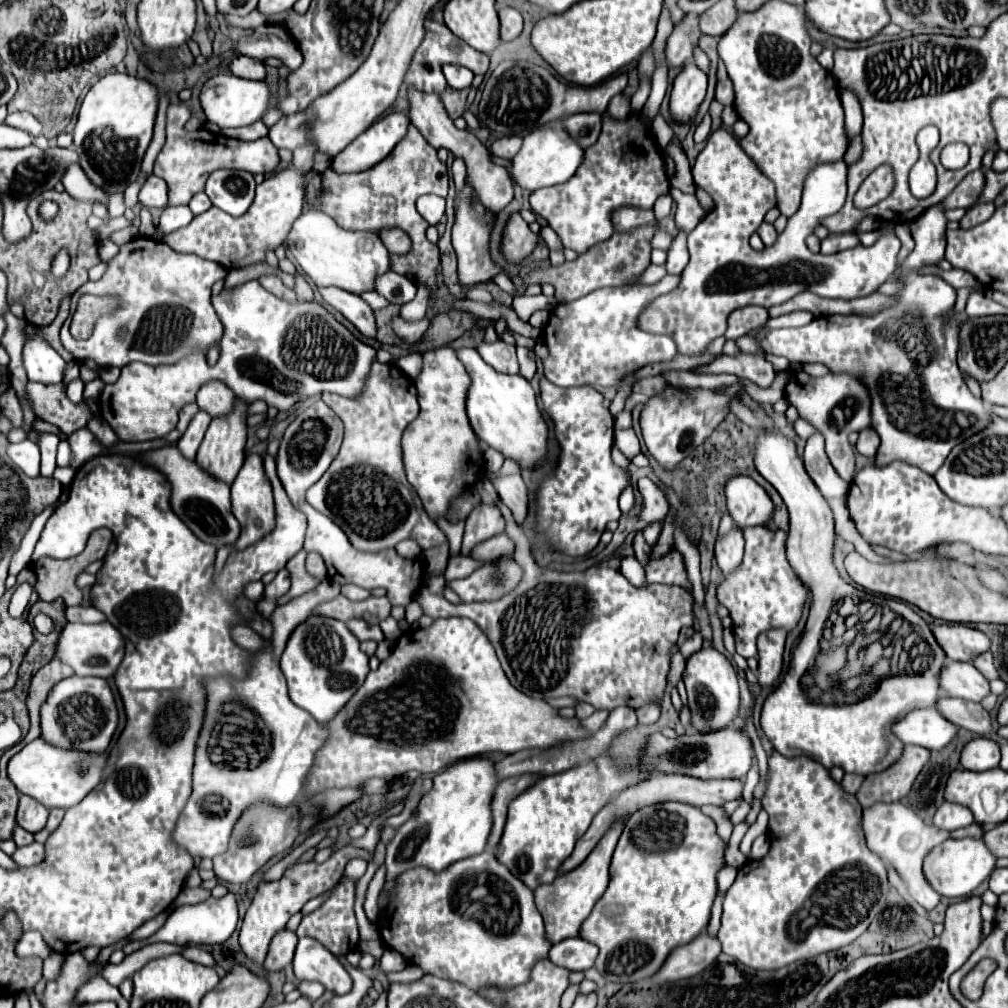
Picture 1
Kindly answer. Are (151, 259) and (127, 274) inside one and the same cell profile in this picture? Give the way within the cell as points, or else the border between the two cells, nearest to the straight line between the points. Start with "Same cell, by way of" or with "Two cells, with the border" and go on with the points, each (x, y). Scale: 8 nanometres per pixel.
Same cell, by way of (139, 268)

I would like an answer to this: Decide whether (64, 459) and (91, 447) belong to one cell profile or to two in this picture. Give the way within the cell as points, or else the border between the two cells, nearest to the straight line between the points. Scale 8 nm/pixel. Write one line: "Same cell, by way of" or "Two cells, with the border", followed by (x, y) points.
Two cells, with the border (66, 439), (70, 443), (73, 452), (73, 462), (71, 467)

